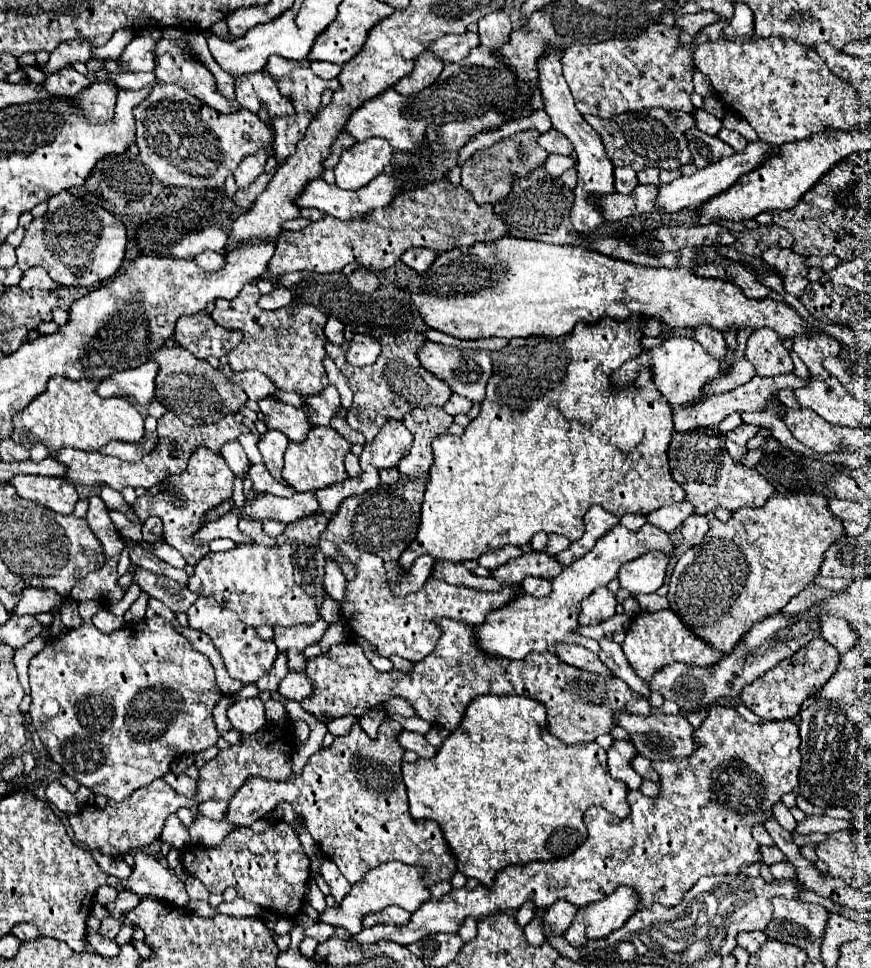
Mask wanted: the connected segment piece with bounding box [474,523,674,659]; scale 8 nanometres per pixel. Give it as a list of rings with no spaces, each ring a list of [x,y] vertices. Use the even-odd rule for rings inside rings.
[[[650,523],[642,525],[638,531],[628,531],[622,525],[614,525],[610,533],[598,539],[592,551],[588,551],[582,559],[576,559],[574,563],[570,563],[566,571],[562,571],[558,577],[552,579],[552,591],[548,597],[530,597],[528,593],[524,593],[514,597],[510,605],[504,605],[502,609],[488,613],[486,621],[474,627],[478,649],[488,657],[492,655],[492,657],[504,657],[504,659],[522,659],[528,653],[554,653],[558,643],[574,643],[598,653],[600,651],[598,641],[576,633],[580,601],[588,597],[594,589],[606,587],[612,579],[616,579],[624,563],[628,563],[630,559],[642,557],[648,551],[662,551],[668,557],[672,557],[674,555],[672,537]],[[560,625],[566,625],[566,631],[556,631],[556,627]]]

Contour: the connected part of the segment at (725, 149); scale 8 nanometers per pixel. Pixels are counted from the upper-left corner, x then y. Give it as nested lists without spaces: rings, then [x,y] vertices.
[[[690,129],[686,133],[686,139],[688,139],[688,149],[694,157],[694,165],[698,169],[706,167],[710,163],[716,163],[726,155],[734,155],[734,149],[730,145],[726,145],[718,137],[702,133],[700,129]]]

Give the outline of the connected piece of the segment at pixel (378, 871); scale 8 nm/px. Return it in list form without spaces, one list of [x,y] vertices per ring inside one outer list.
[[[400,861],[382,863],[376,869],[370,869],[370,873],[366,873],[366,877],[362,877],[362,881],[354,883],[350,893],[338,905],[328,907],[320,915],[320,919],[324,923],[330,923],[330,925],[342,925],[354,935],[354,933],[360,933],[364,929],[362,927],[362,919],[366,915],[382,911],[388,905],[398,905],[398,907],[402,907],[402,909],[412,913],[414,909],[418,909],[418,905],[422,905],[422,901],[428,901],[428,897],[430,897],[428,887],[422,883],[422,875],[424,875],[422,869],[404,865]]]

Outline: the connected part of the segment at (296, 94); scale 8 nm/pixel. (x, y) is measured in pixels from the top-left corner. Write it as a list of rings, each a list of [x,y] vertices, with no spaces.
[[[270,57],[266,63],[270,75],[282,89],[282,95],[294,99],[296,113],[311,113],[316,116],[320,109],[320,95],[324,89],[338,89],[338,79],[324,81],[310,69],[308,63],[290,61],[284,57]]]

